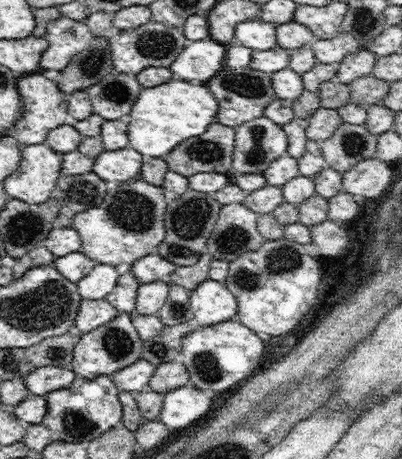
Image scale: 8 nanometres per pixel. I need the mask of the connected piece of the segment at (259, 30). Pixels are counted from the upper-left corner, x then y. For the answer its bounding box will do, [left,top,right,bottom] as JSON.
[235,18,278,50]

